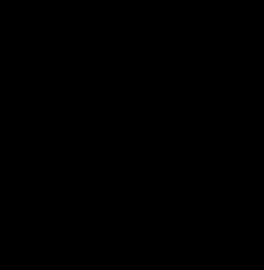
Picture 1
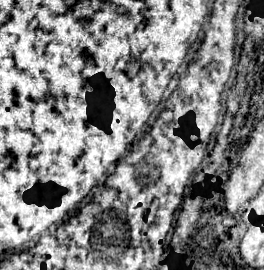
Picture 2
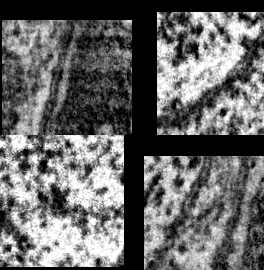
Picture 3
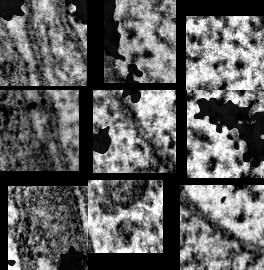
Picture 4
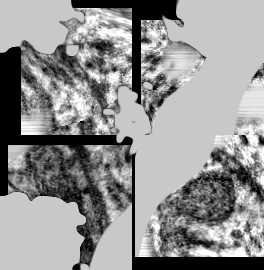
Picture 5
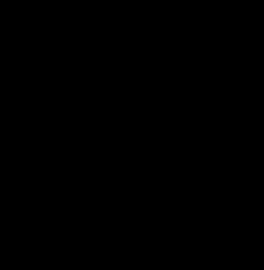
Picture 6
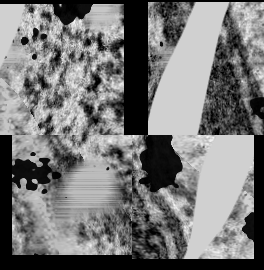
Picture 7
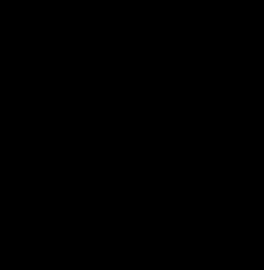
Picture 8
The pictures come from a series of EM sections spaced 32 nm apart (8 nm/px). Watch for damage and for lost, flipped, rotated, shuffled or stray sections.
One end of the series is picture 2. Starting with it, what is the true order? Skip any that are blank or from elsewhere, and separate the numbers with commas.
2, 7, 5, 3, 4

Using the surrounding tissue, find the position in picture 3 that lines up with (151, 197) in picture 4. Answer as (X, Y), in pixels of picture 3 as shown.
(263, 79)

